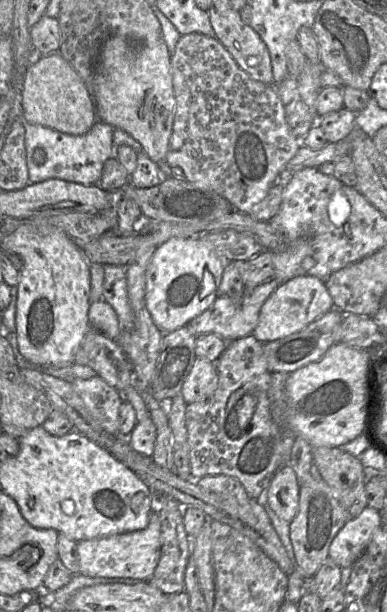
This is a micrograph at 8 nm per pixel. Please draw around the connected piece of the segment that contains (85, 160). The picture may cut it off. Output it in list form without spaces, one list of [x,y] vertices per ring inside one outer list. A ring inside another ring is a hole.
[[[98,120],[83,135],[61,133],[49,127],[25,123],[25,148],[29,183],[39,183],[49,179],[61,179],[69,182],[90,186],[98,184],[104,163],[116,157],[113,144],[114,128]],[[39,148],[45,151],[46,158],[42,164],[34,161],[34,151]]]

